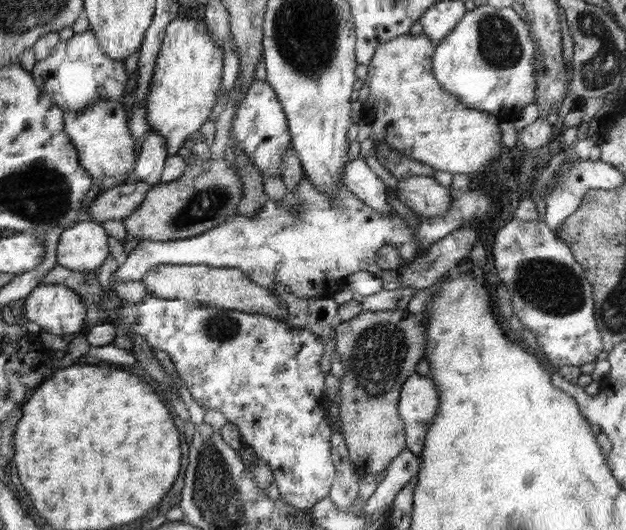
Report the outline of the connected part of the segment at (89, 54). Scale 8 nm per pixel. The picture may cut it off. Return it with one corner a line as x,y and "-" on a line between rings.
88,29
81,34
74,33
67,41
59,41
53,53
37,60
30,72
64,111
84,111
96,106
100,100
120,101
128,83
125,64
108,56
97,35

